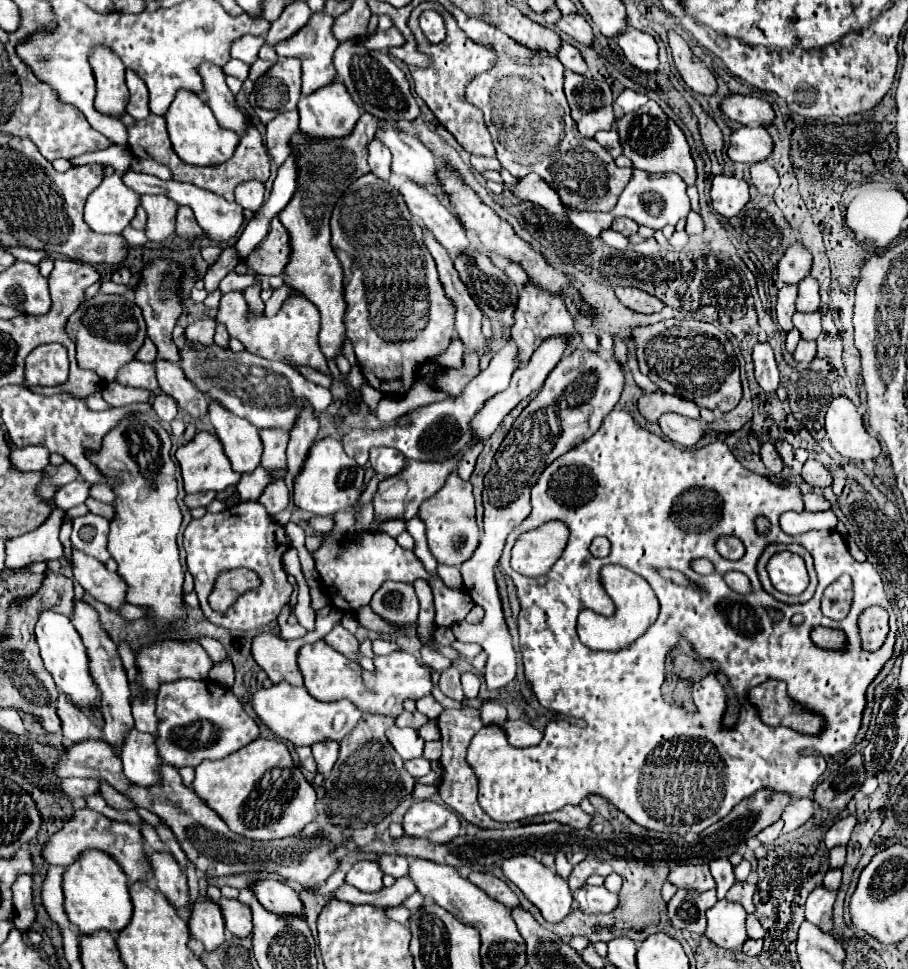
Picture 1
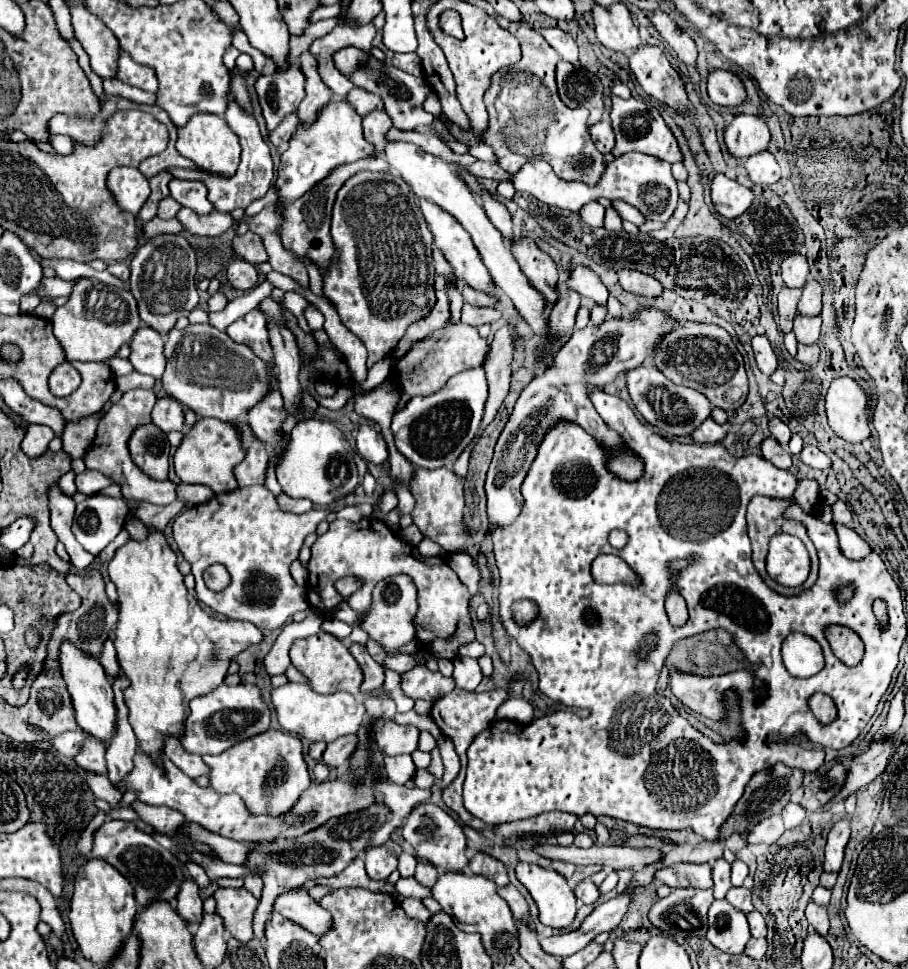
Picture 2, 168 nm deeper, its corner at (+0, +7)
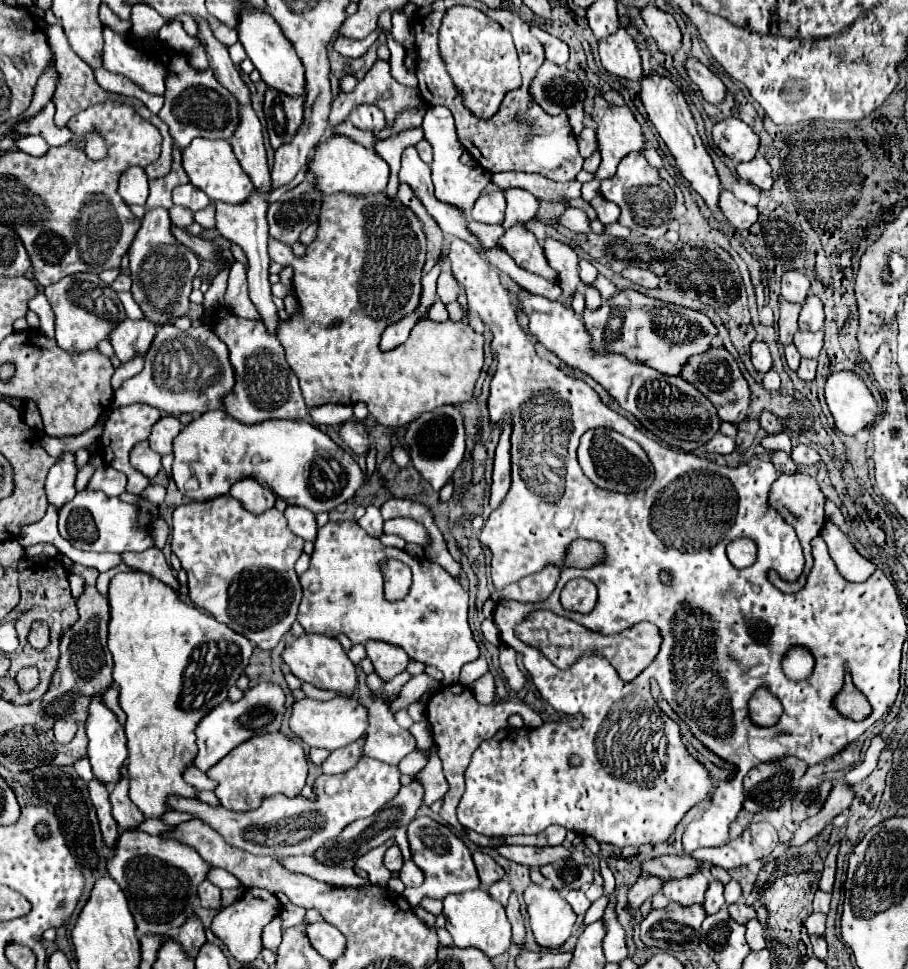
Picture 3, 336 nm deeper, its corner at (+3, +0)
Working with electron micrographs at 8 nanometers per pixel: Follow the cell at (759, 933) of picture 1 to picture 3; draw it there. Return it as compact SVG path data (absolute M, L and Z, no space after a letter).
M749 920L747 924L747 944L751 946L751 950L763 950L765 948L765 938L763 938L763 928L759 924L759 920Z

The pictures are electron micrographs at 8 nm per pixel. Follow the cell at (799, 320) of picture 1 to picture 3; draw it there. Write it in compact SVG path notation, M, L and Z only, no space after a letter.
M799 330L793 338L793 344L797 346L797 350L803 358L817 358L823 348L823 332Z

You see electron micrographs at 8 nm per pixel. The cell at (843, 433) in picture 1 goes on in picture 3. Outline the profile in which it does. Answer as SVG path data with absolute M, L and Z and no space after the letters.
M853 372L831 374L825 384L825 398L837 430L845 436L855 436L877 416L875 398Z

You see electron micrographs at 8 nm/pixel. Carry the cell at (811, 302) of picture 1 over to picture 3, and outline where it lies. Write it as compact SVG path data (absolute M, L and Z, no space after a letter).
M809 294L803 308L801 308L801 314L799 314L799 328L809 330L809 332L817 332L823 328L823 320L825 320L825 314L823 314L821 300L817 296Z

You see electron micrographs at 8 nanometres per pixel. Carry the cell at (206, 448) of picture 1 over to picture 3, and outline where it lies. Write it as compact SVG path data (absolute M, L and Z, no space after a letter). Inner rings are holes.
M211 410L201 416L197 416L191 424L179 432L179 436L173 440L173 480L177 488L189 496L191 500L211 500L217 496L223 496L229 492L231 484L239 478L253 476L259 484L267 486L275 496L283 498L287 504L309 508L311 512L331 512L339 504L347 502L355 496L355 492L365 486L371 478L371 472L363 472L359 464L353 460L351 454L347 454L343 448L339 448L325 432L311 426L305 420L265 420L261 424L241 424L223 410ZM343 470L343 472L341 472ZM193 476L197 480L197 486L189 480Z

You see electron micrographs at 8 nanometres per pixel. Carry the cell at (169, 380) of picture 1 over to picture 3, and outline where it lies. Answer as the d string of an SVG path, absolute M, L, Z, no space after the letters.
M129 318L123 320L111 332L111 344L115 348L115 356L121 362L129 362L135 356L145 356L155 334L157 326L153 326L149 320L129 320Z

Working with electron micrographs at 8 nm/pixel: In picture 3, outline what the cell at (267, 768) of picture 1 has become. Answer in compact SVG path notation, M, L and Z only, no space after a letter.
M281 732L253 736L247 742L239 744L229 756L221 758L213 768L209 768L207 776L217 780L215 796L219 804L233 812L249 812L257 810L265 798L275 794L297 796L305 786L307 778L307 760L303 748L283 736Z

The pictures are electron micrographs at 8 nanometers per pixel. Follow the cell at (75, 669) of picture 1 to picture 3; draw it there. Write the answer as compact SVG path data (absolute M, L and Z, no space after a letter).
M91 696L89 702L89 716L85 720L85 734L89 738L89 746L87 746L87 756L91 760L91 768L93 774L105 782L105 784L113 784L119 778L119 768L127 758L127 738L123 732L123 726L117 718L117 714L113 710L109 710L101 696Z

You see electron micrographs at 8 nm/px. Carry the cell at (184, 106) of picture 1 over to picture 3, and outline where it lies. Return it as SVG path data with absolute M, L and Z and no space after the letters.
M191 140L189 148L183 148L183 168L191 184L201 188L211 200L239 204L253 190L253 182L241 168L241 164L237 164L237 158L233 156L231 144L227 140Z

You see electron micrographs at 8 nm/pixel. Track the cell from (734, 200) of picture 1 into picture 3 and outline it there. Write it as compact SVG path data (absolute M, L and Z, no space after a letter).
M723 190L723 192L721 192L719 210L721 210L721 214L725 216L725 220L727 220L733 228L737 228L737 230L749 228L749 226L757 220L757 208L741 202L741 200L735 198L729 190Z

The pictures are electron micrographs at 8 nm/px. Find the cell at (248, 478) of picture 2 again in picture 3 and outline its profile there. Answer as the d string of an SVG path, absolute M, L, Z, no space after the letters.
M251 476L237 480L229 494L233 498L237 498L239 502L243 502L243 506L253 512L253 514L261 514L267 508L273 508L275 504L275 494L271 490L265 490L257 480L253 480Z

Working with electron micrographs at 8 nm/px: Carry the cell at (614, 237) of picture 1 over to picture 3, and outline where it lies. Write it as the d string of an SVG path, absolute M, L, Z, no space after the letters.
M567 208L561 216L561 224L567 226L573 232L591 232L591 220L585 214L585 210L579 208Z

